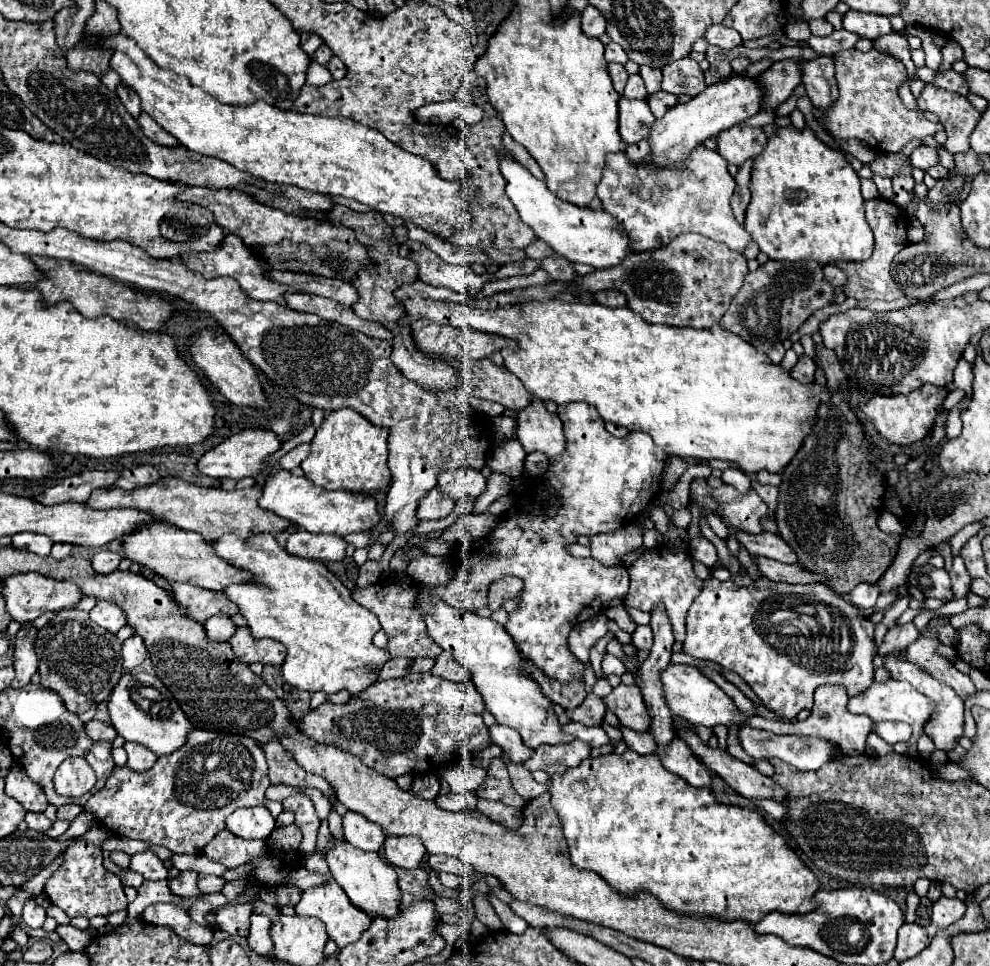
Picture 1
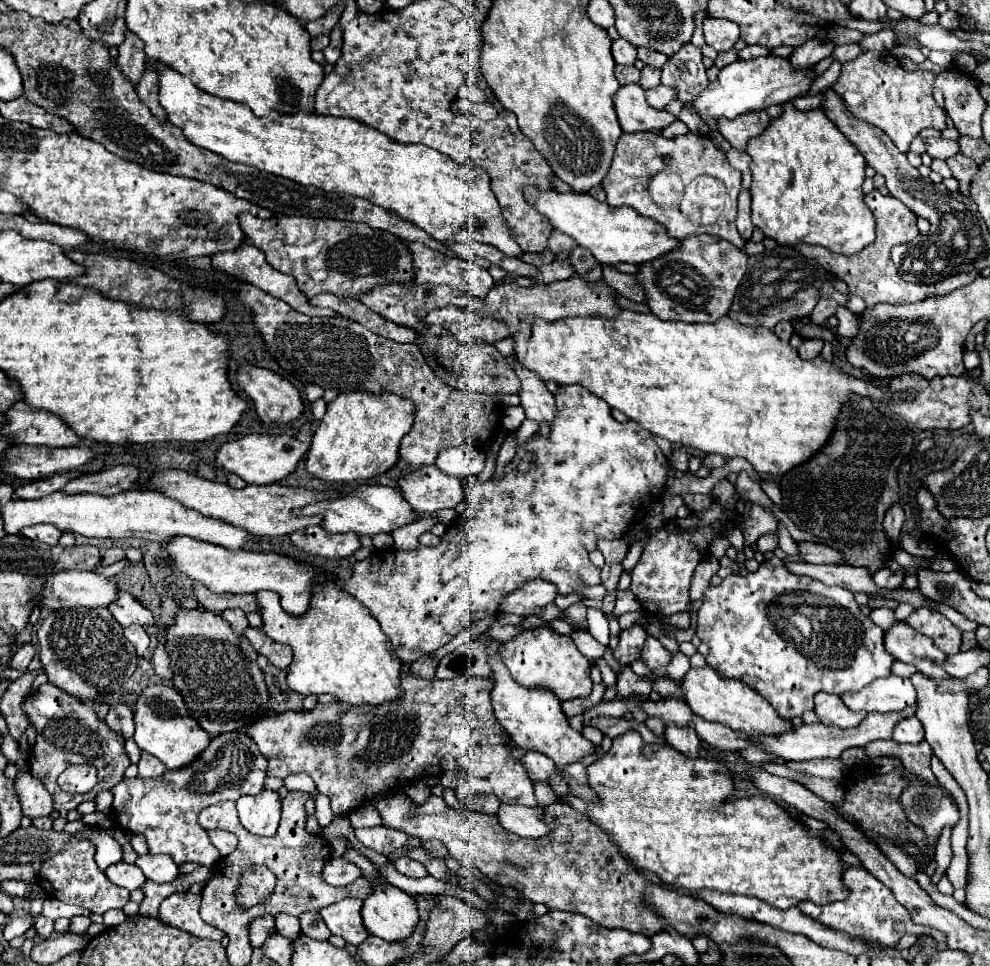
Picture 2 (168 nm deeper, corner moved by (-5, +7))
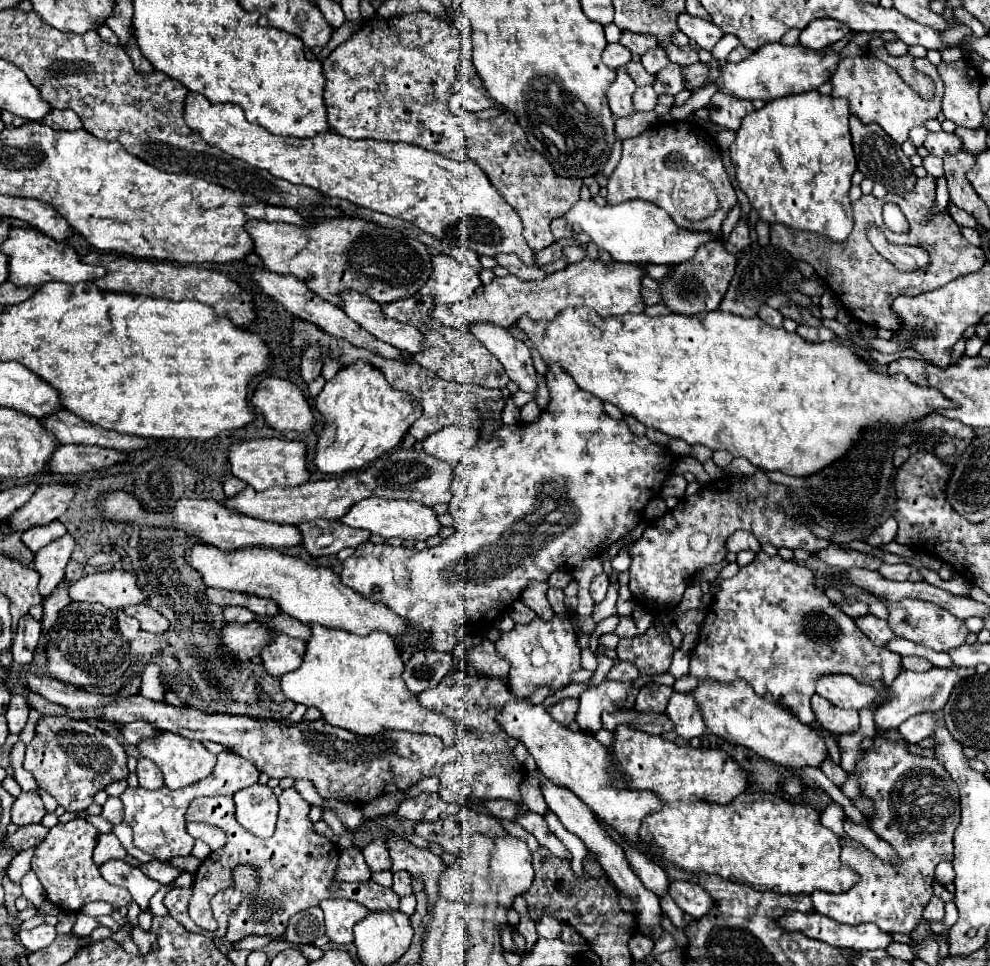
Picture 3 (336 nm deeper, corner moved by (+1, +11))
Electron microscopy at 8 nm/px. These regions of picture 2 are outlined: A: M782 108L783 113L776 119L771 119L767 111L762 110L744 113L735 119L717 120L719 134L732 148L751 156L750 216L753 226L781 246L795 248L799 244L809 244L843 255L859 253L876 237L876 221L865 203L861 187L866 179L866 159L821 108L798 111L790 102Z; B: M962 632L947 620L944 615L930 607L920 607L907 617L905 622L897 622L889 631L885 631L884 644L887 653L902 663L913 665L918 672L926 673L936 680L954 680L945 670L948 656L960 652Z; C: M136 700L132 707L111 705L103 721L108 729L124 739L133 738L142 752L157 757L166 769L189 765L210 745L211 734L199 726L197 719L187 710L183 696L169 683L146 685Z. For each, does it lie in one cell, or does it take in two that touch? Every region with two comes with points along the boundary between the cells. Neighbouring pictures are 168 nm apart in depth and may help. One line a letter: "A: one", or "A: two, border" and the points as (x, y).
A: two, border (772, 119), (759, 134), (749, 141), (746, 146), (746, 152)
B: two, border (905, 622), (928, 636), (947, 656)
C: two, border (131, 707), (134, 723), (132, 737)

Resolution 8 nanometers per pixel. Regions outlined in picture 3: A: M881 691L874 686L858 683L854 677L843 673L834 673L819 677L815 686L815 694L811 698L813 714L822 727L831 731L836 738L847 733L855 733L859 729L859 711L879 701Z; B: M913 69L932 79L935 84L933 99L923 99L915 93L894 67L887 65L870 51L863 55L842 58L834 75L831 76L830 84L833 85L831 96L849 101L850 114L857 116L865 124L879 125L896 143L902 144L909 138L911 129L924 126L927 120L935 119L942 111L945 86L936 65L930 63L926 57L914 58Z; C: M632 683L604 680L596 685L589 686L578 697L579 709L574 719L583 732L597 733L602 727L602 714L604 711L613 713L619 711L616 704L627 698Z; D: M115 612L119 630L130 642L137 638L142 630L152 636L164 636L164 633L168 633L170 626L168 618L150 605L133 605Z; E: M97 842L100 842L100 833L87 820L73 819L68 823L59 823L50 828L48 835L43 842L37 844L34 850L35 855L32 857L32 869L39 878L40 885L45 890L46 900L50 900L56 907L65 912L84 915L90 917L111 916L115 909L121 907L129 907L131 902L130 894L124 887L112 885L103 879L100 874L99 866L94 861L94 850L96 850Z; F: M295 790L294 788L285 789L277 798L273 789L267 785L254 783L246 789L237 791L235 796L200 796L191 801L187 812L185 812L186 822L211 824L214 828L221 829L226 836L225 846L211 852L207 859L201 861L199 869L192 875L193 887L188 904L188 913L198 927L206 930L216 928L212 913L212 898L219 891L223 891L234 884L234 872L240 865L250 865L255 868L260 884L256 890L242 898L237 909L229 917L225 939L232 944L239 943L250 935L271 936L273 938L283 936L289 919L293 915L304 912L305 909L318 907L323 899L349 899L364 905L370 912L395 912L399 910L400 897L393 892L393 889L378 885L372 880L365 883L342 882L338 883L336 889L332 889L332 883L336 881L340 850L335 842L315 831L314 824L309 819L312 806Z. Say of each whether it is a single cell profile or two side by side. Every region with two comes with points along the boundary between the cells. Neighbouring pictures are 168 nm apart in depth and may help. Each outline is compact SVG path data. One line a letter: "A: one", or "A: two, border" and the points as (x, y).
A: two, border (815, 694), (823, 696), (836, 706), (853, 708), (857, 712)
B: one
C: one
D: two, border (121, 609), (133, 616), (142, 629)
E: two, border (116, 908), (110, 902), (96, 900), (87, 903), (81, 911)
F: two, border (234, 796), (236, 820), (248, 832), (263, 838), (269, 837), (274, 830), (278, 798)

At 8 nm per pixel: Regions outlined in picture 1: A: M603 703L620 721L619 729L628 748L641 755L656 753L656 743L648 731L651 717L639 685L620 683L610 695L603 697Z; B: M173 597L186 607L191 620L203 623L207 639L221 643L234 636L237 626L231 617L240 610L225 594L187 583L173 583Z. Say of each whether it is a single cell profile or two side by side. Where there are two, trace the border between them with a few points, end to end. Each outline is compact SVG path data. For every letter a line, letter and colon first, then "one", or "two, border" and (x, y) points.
A: two, border (620, 725), (637, 731), (647, 731)
B: two, border (230, 617), (227, 614), (214, 614), (203, 623)

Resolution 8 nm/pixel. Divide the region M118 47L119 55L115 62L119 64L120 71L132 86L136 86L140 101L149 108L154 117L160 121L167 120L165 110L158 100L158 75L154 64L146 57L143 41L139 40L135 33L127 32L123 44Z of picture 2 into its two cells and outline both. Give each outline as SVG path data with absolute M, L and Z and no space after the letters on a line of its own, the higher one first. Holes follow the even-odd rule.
M127 32L123 44L118 47L119 55L115 62L119 64L120 71L132 83L132 86L137 86L145 73L148 61L143 41L139 40L135 33Z
M151 61L146 62L145 73L143 73L143 77L137 83L136 92L140 101L149 108L149 111L151 111L154 117L157 117L160 121L167 120L165 110L159 104L158 75Z

